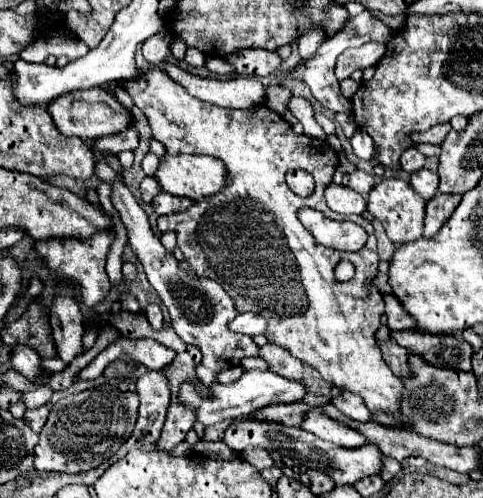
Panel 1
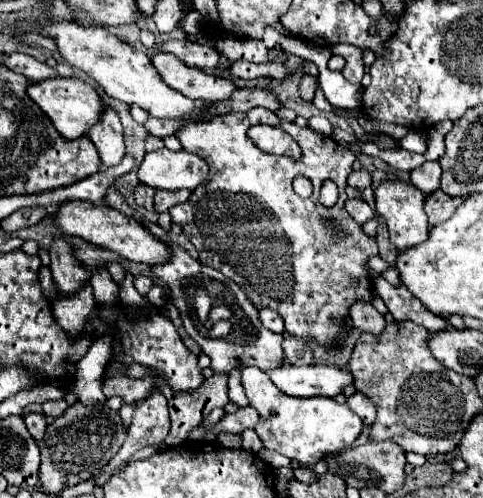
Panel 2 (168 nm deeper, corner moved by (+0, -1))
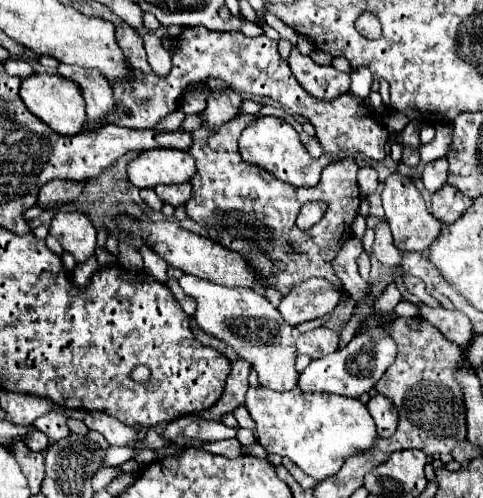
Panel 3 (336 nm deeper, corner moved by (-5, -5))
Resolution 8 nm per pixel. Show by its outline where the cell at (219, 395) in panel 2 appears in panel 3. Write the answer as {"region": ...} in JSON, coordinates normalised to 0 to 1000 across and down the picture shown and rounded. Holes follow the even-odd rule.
{"region":[[[493,721],[476,731],[476,755],[468,759],[464,787],[451,803],[451,811],[435,815],[427,827],[414,827],[410,835],[431,839],[431,843],[455,843],[460,831],[480,827],[489,815],[505,807],[505,791],[513,783],[513,751],[518,751],[518,731],[509,723]]]}

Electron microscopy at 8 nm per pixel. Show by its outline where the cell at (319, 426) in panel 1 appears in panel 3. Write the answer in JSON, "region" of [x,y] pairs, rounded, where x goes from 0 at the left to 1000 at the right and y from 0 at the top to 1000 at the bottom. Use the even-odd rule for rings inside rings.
{"region":[[[518,775],[509,819],[530,847],[534,888],[559,908],[600,920],[654,968],[692,956],[720,916],[745,912],[774,896],[778,851],[762,819],[733,803],[675,787],[571,787],[542,775]]]}

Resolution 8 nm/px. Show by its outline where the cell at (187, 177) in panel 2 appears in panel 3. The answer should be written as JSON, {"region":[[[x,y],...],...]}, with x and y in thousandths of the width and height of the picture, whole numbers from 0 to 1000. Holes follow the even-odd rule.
{"region":[[[323,297],[294,305],[265,333],[265,357],[286,378],[323,378],[327,369],[381,369],[402,357],[402,317],[381,301]]]}

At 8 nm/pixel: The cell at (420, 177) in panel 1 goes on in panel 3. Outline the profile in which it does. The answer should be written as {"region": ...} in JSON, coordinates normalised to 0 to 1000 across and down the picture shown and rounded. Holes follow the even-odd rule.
{"region":[[[923,317],[886,325],[874,345],[874,365],[878,365],[882,382],[890,382],[890,386],[903,386],[907,378],[915,378],[923,369],[923,357],[928,357],[928,321]]]}

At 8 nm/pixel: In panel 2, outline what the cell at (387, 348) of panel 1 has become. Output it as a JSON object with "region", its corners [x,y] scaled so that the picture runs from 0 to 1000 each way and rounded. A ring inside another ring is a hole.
{"region":[[[735,606],[723,618],[723,635],[727,635],[731,651],[739,659],[747,659],[752,667],[789,667],[789,659],[797,659],[793,631],[785,631],[776,622],[776,614],[764,606]]]}

